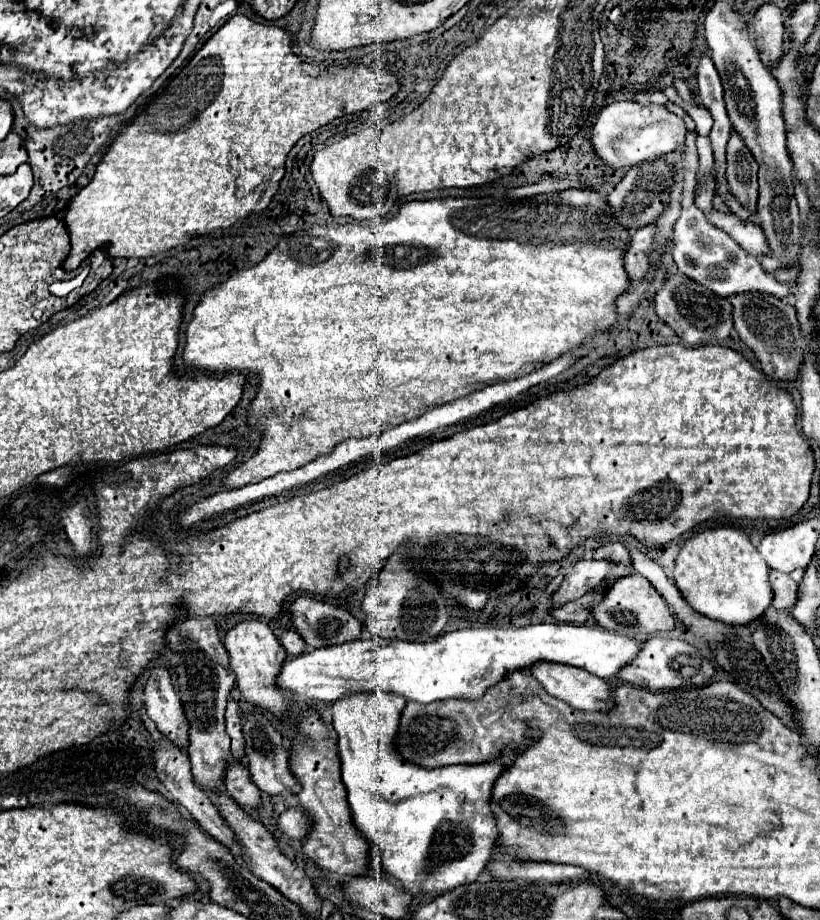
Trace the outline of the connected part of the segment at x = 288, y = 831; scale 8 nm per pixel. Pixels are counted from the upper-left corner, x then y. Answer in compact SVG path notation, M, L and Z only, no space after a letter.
M288 808L282 812L276 820L276 828L290 840L302 840L308 830L308 816L306 812L300 812L298 808Z

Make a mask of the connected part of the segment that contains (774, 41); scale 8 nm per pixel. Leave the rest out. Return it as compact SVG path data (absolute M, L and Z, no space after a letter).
M762 4L754 18L752 36L762 62L770 68L784 52L784 12L774 4Z

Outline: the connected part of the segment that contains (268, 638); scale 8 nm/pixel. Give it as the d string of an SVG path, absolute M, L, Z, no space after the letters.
M254 618L240 620L224 636L224 646L230 654L230 668L236 674L236 684L238 684L242 696L252 704L258 704L258 706L274 712L276 716L286 716L288 706L290 706L290 696L286 692L280 692L274 682L280 672L280 666L286 658L286 650L276 640L270 626L260 620L254 620Z

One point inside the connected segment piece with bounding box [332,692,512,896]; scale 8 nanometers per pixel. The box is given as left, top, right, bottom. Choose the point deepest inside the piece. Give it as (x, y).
(431, 829)

